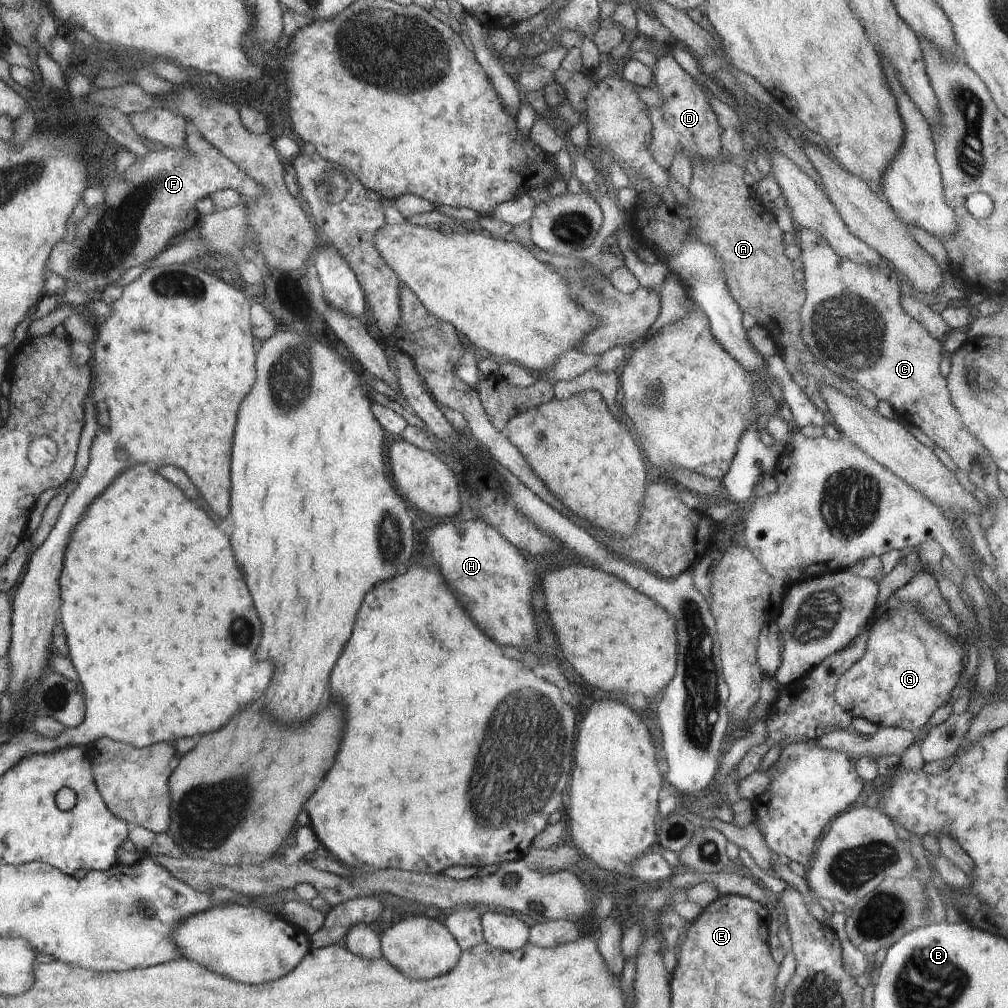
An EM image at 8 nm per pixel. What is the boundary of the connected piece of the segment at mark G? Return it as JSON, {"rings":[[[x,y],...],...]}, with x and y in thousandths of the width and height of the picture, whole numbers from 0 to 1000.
{"rings":[[[895,599],[891,605],[881,609],[881,613],[863,614],[859,619],[861,623],[861,637],[857,651],[847,657],[829,679],[827,692],[836,704],[846,712],[857,712],[871,721],[888,721],[901,724],[905,727],[921,718],[927,705],[938,699],[945,685],[951,677],[954,665],[954,650],[957,642],[949,633],[944,633],[937,623],[929,621],[905,599]]]}

